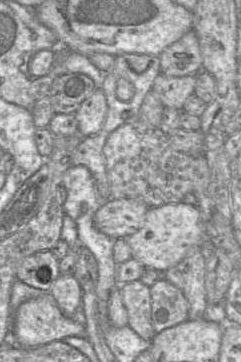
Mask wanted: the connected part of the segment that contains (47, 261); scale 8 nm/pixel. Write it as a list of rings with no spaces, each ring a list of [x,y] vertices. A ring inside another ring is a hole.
[[[50,250],[24,258],[16,273],[18,280],[43,291],[50,291],[59,275],[59,261]]]

